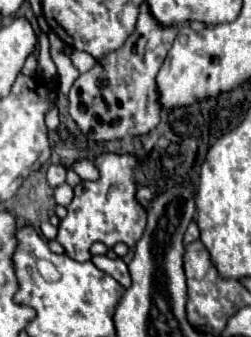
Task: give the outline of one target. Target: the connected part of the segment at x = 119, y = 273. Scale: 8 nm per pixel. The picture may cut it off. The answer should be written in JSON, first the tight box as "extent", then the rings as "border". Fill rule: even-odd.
{"extent":[91,255,130,288],"border":[[[106,255],[92,256],[91,261],[98,270],[110,274],[112,278],[116,278],[116,282],[120,282],[120,286],[128,288],[130,286],[130,274],[128,274],[128,266],[124,264],[122,258],[110,259]]]}

